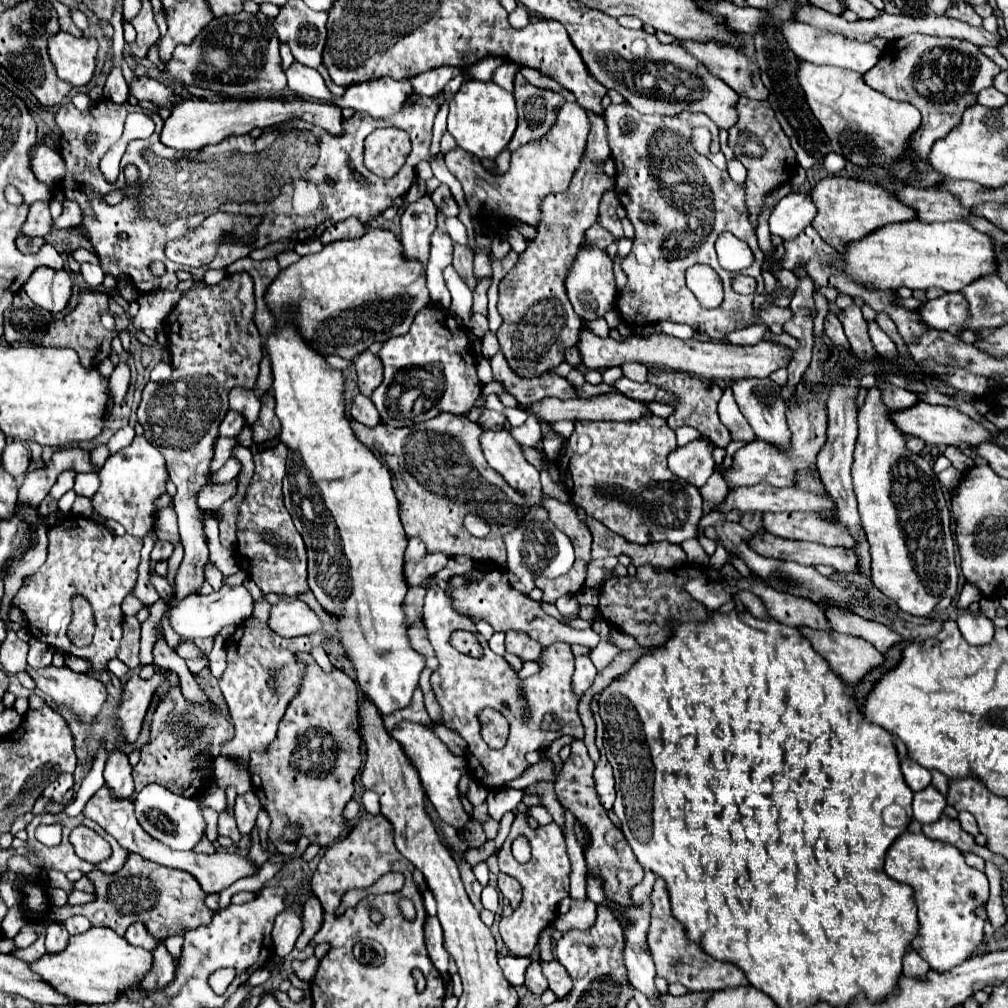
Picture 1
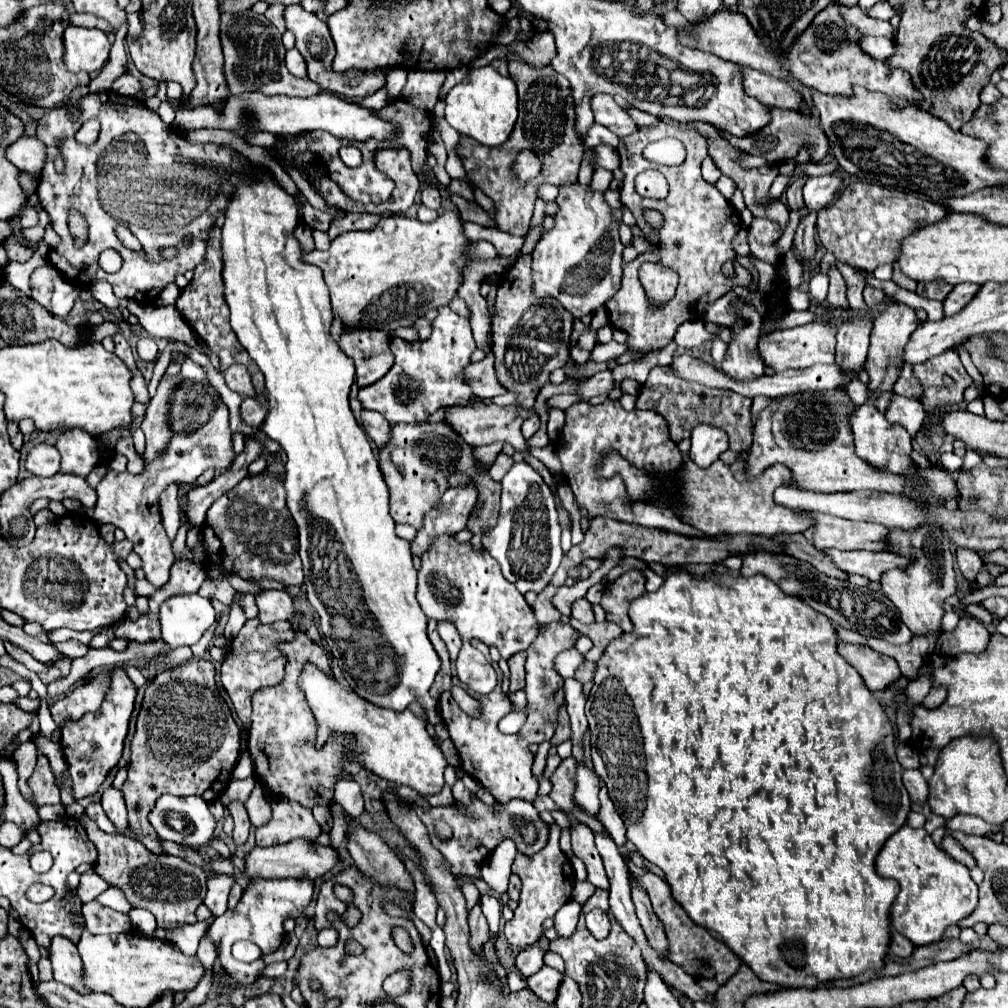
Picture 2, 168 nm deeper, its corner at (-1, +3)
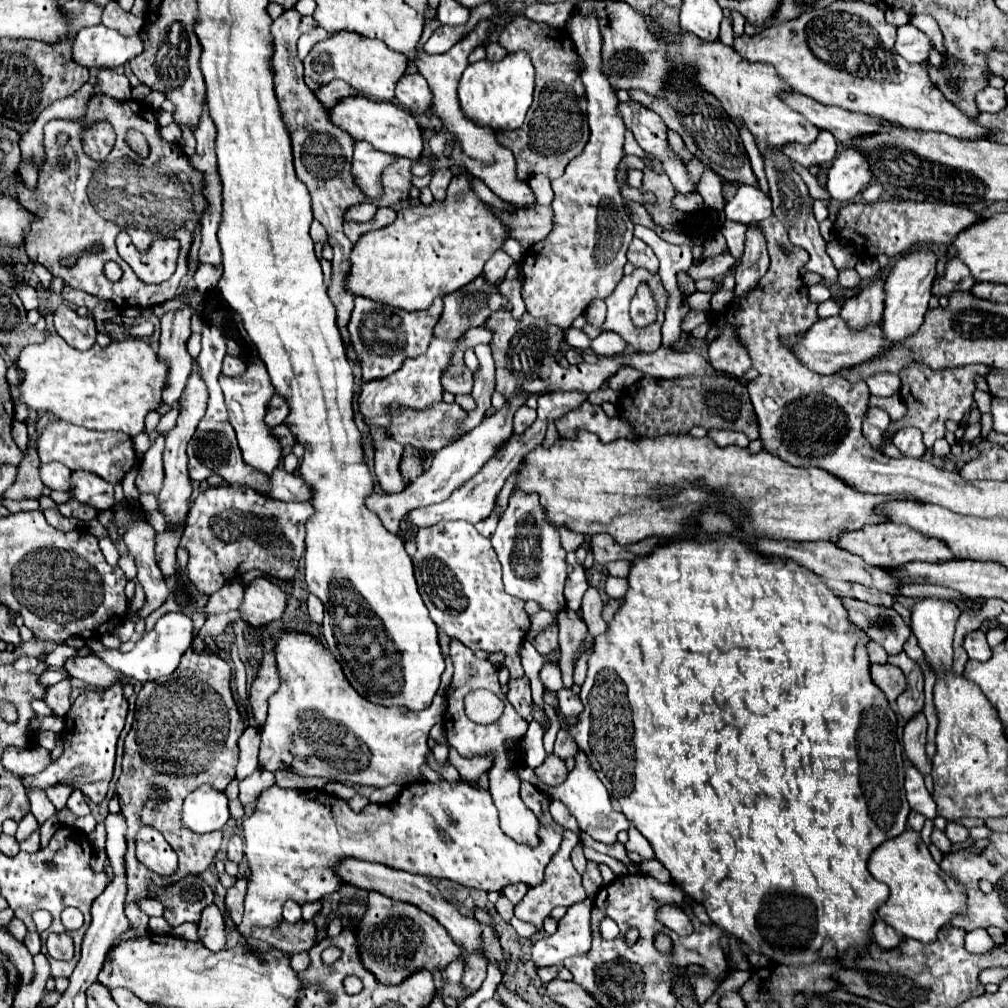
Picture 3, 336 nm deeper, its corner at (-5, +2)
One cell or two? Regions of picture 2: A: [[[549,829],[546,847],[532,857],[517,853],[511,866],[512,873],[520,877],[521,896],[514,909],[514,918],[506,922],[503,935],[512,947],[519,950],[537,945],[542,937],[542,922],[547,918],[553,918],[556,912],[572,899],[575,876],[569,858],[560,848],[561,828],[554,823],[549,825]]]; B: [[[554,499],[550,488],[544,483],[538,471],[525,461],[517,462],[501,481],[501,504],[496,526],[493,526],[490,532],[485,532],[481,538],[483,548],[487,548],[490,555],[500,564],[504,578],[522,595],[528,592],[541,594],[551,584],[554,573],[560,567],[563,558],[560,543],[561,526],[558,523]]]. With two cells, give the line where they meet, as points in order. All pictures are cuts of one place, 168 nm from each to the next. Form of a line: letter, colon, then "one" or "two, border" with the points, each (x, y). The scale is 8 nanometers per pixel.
A: one
B: one

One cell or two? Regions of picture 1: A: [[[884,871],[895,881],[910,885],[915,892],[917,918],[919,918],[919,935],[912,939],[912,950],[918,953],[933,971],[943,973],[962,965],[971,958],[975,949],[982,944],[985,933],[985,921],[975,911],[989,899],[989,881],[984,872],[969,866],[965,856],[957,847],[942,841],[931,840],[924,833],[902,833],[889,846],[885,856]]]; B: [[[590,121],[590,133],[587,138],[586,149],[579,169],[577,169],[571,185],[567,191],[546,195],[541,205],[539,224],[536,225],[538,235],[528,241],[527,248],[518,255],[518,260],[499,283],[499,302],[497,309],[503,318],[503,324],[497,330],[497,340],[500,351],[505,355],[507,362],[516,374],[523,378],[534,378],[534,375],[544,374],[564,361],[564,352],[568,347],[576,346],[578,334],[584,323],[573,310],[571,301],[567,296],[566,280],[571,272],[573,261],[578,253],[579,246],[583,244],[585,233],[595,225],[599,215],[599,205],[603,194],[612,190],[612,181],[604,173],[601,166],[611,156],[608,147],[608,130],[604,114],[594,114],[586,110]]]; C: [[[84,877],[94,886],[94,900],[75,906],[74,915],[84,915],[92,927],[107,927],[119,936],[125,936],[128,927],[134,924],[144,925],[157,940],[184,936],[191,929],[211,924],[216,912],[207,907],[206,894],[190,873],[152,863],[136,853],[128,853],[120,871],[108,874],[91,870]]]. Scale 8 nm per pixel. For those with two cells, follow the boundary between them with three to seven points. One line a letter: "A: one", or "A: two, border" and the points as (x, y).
A: one
B: one
C: one

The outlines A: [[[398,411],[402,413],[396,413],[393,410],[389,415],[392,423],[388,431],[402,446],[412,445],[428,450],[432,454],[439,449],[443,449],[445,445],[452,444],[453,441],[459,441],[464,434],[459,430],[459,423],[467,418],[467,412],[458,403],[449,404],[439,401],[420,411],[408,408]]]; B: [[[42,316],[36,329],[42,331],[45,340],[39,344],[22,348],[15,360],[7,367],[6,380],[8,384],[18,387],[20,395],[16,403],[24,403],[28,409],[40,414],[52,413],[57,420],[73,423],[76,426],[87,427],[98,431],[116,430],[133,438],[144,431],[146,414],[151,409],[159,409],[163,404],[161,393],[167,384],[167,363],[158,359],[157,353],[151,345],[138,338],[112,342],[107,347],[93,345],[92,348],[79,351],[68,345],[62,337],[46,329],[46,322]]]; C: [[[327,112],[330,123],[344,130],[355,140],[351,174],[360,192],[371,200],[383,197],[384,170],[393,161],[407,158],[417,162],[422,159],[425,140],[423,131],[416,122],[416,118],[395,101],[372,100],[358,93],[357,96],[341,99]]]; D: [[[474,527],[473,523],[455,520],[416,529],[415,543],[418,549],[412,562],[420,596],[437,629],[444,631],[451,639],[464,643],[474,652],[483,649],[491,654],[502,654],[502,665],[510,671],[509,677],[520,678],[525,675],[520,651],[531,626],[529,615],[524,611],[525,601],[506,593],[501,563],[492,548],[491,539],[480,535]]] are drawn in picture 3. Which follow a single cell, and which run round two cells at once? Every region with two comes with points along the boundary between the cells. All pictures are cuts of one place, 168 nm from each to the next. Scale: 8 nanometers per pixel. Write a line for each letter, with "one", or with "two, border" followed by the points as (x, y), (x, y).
A: one
B: one
C: two, border (355, 141), (365, 140), (380, 152), (394, 153), (400, 158)
D: one

